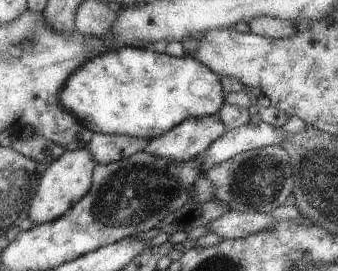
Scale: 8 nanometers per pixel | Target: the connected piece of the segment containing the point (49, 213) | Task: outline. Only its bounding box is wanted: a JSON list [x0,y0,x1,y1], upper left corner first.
[28,148,96,224]

